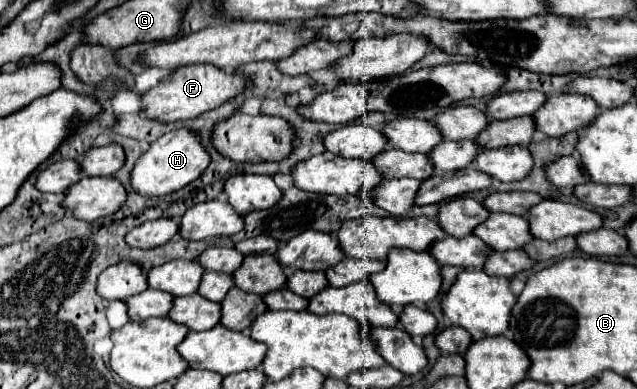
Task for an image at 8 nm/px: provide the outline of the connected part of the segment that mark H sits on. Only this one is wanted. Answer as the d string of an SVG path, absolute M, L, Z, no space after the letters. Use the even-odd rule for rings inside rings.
M175 129L151 143L149 149L137 159L131 171L131 187L143 197L163 197L195 181L207 169L207 165L209 155L201 147L197 133L193 133L191 129Z

